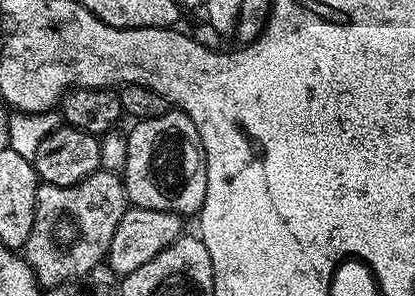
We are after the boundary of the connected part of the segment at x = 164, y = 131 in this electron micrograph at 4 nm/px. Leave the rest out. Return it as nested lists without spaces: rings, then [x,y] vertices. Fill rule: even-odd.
[[[168,110],[162,116],[132,123],[131,132],[126,133],[129,146],[129,158],[121,173],[123,187],[127,190],[127,199],[136,208],[172,212],[184,218],[194,217],[205,202],[207,189],[207,159],[197,134],[197,126],[184,112]]]

